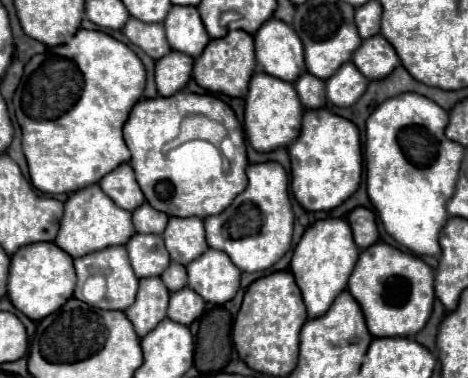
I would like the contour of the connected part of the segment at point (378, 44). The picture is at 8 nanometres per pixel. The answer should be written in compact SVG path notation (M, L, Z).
M372 36L370 40L364 40L362 46L354 52L352 62L368 80L382 80L400 64L398 54L382 36Z

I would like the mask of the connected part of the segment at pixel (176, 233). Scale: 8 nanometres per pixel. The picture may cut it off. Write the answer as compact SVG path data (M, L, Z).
M170 217L162 234L170 260L176 264L190 264L208 250L204 240L204 224L200 218Z

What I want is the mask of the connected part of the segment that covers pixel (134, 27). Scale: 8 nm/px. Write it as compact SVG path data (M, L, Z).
M130 18L122 32L134 46L142 48L152 60L158 60L166 56L166 52L170 52L170 44L166 40L162 24L146 24L136 18Z

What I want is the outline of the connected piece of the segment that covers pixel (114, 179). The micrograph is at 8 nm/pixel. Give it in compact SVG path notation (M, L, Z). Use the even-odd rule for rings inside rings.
M120 164L100 180L100 188L114 200L116 206L132 212L144 202L144 194L134 178L134 170L128 164Z

